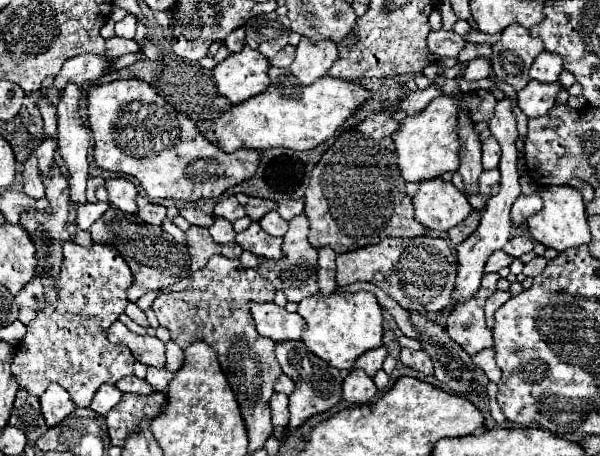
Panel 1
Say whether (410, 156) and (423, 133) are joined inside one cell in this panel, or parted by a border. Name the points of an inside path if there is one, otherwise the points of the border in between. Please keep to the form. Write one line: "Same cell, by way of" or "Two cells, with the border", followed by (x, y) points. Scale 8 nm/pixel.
Same cell, by way of (417, 146)

